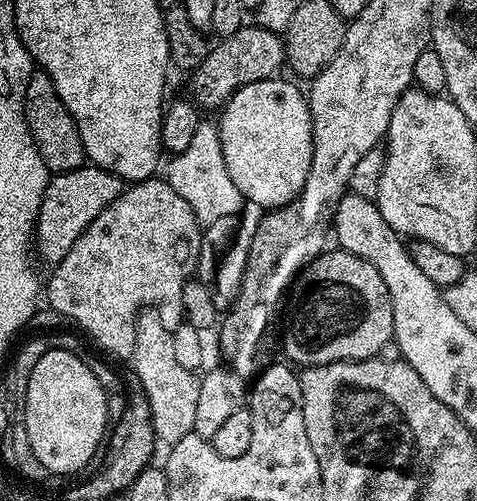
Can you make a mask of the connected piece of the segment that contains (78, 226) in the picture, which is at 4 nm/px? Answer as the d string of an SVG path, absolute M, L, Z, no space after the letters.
M85 163L80 169L54 174L47 182L47 190L41 199L39 214L35 220L33 245L37 250L40 262L48 261L48 266L54 267L69 255L69 247L81 239L81 235L117 199L122 195L125 183L117 175L97 168L96 165Z

